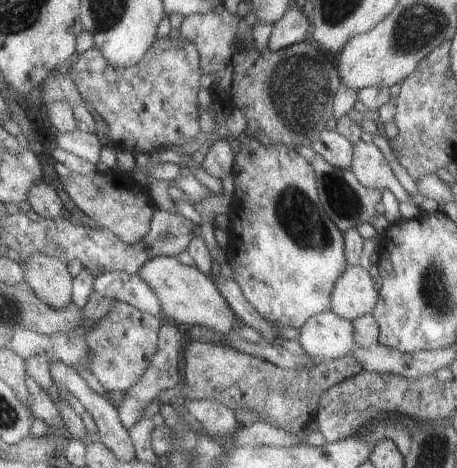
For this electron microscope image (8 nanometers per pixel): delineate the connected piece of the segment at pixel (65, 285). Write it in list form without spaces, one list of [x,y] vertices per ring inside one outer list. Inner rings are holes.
[[[36,253],[24,261],[25,280],[38,297],[56,309],[70,306],[73,277],[69,263],[44,253]]]

